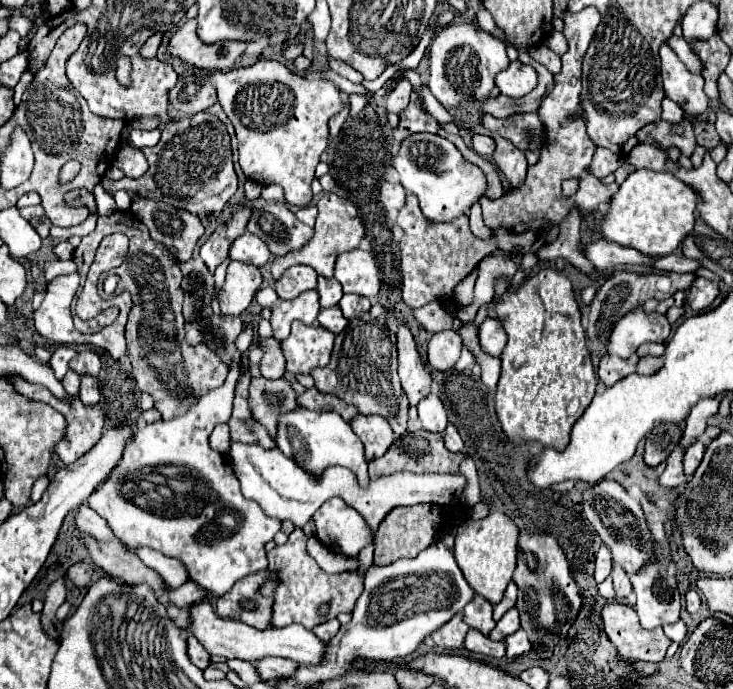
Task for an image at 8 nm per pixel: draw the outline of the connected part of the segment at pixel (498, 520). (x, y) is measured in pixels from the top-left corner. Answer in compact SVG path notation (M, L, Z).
M493 511L489 517L481 521L467 519L463 525L457 527L453 547L457 565L463 571L465 581L473 587L473 591L491 601L491 605L501 601L505 587L513 577L517 559L517 537L519 537L517 525L505 513L499 511Z

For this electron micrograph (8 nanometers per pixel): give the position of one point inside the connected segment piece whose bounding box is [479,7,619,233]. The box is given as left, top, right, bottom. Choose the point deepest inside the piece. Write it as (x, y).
(569, 150)

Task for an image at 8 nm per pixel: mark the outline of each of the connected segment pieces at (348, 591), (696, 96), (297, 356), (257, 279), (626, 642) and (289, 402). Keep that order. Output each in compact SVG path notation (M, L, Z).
M301 529L289 535L289 541L267 553L269 569L277 573L279 581L267 581L261 593L273 595L273 627L285 627L291 623L301 623L313 629L319 623L335 619L339 613L351 613L357 597L363 593L363 579L355 571L345 571L337 575L323 573L321 568L307 555L307 537Z
M661 45L661 77L665 97L673 99L687 115L701 115L709 107L709 97L703 91L703 77L691 73L669 45Z
M293 321L291 335L281 343L287 371L289 373L307 373L313 367L323 367L331 359L335 335L321 325L305 325L301 321Z
M231 261L223 289L219 291L219 307L225 315L241 315L261 285L261 273L257 267L241 261Z
M623 603L605 605L601 609L601 619L605 635L617 647L619 659L649 663L659 663L665 659L665 651L671 641L665 637L661 627L653 631L643 629L633 607Z
M253 377L249 387L249 407L253 417L267 427L267 431L275 437L277 433L277 417L287 413L297 405L297 393L289 387L289 381L277 379L269 381L263 377Z

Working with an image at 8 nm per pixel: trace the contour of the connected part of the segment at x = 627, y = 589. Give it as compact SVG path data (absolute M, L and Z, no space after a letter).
M613 565L611 579L613 579L613 587L615 587L615 593L617 593L617 599L625 599L633 591L631 585L629 585L627 573L619 565Z

